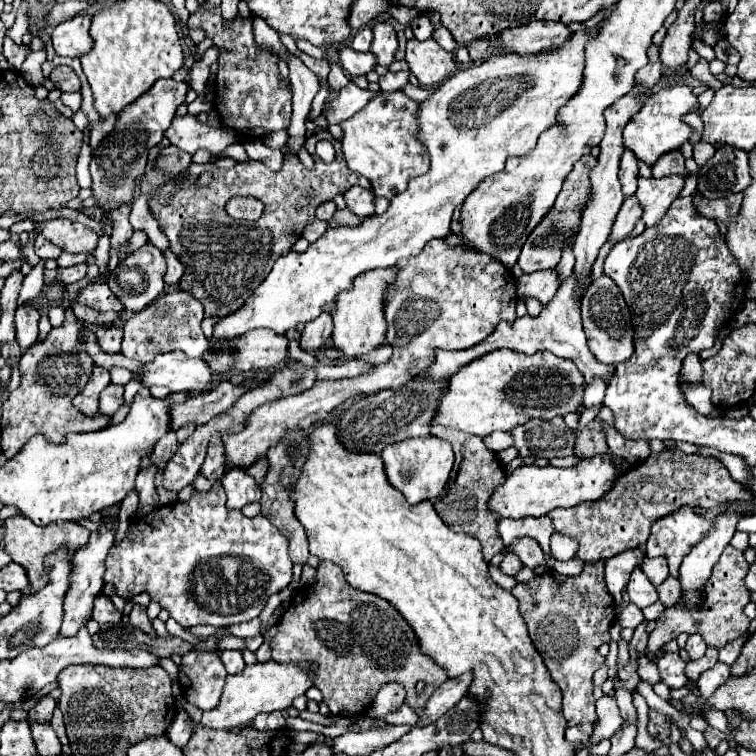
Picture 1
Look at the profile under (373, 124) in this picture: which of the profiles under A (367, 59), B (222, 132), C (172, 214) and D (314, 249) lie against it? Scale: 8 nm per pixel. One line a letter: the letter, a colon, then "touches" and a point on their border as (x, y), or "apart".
A: apart
B: apart
C: touches (351, 168)
D: touches (427, 151)

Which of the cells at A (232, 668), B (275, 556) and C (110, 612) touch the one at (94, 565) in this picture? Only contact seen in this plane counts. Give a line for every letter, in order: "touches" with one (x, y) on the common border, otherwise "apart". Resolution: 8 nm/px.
A: apart
B: touches (104, 564)
C: touches (93, 606)

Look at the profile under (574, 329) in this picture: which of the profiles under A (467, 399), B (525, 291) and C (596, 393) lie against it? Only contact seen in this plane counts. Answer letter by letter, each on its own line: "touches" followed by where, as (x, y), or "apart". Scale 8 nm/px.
A: touches (526, 354)
B: touches (554, 295)
C: touches (597, 378)

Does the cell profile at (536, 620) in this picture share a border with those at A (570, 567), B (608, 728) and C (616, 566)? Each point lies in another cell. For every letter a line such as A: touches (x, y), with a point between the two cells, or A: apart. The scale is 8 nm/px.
A: touches (568, 574)
B: touches (595, 711)
C: touches (606, 585)

